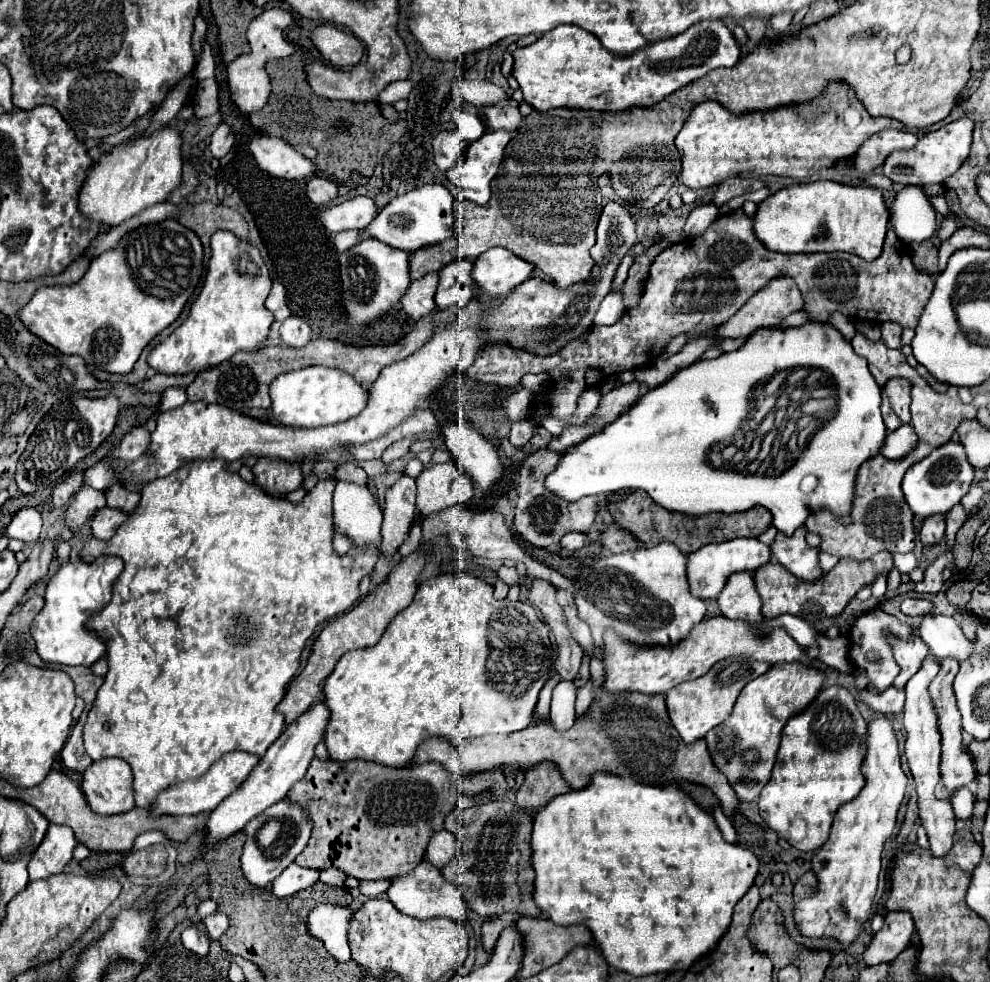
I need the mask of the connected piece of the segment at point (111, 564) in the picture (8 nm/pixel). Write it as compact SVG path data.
M66 541L58 543L56 557L60 563L58 571L48 581L44 597L46 603L42 611L36 615L30 633L42 661L90 667L106 653L106 645L102 639L86 631L84 623L92 613L98 613L102 605L110 601L114 581L122 572L124 563L119 557L100 557L92 565L84 561L68 561L70 545Z

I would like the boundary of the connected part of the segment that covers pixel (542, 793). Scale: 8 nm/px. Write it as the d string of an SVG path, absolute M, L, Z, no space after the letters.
M538 763L526 771L524 785L516 793L516 803L520 807L542 809L556 795L562 795L568 791L572 791L572 787L564 781L564 777L560 775L554 763Z

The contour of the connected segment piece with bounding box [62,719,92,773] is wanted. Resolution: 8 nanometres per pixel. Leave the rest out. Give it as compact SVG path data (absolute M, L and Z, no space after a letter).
M80 719L76 723L76 727L72 729L72 735L68 739L68 743L62 749L62 761L68 769L84 773L84 769L88 765L92 765L92 759L86 755L84 745L82 745L82 727L84 727L84 719Z

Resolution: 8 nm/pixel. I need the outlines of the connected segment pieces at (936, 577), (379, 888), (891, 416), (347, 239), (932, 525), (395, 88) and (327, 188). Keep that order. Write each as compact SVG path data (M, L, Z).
M940 555L926 571L924 571L924 581L922 583L916 583L914 585L914 591L916 593L938 593L944 585L944 577L942 577L942 571L944 571L944 565L946 565L946 557Z
M362 881L360 883L360 891L372 899L386 893L388 887L390 887L390 881Z
M882 393L882 417L884 417L884 423L886 423L888 431L896 431L896 429L902 425L902 423L898 421L896 413L894 413L892 407L890 407L890 401L888 401L886 393Z
M342 231L342 233L336 233L334 237L334 245L338 251L346 251L356 243L358 243L358 231Z
M936 515L936 517L928 517L920 529L920 541L924 547L934 547L944 539L944 529L946 529L946 521L944 515Z
M404 79L404 81L396 81L392 85L388 85L384 89L384 93L380 93L380 103L386 105L386 103L396 103L400 99L406 99L412 91L412 81L410 79Z
M312 177L306 183L306 195L314 205L326 205L338 195L338 185L326 177Z

